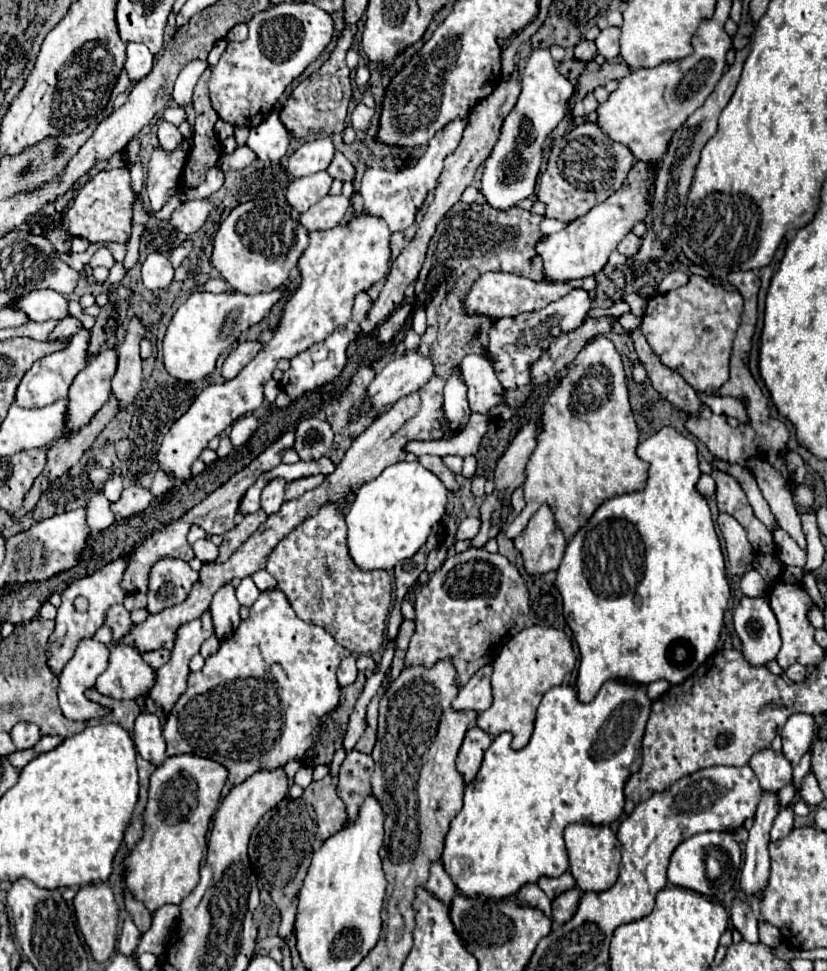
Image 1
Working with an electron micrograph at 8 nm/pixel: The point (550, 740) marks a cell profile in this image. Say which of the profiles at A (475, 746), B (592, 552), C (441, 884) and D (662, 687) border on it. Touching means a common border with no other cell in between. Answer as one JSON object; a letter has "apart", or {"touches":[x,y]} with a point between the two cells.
{"A":{"touches":[481,762]},"B":{"touches":[602,685]},"C":{"touches":[448,873]},"D":{"touches":[646,694]}}

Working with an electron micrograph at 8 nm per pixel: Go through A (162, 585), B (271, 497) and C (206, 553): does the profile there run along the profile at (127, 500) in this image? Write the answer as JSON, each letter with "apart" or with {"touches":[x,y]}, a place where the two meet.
{"A":"apart","B":"apart","C":"apart"}

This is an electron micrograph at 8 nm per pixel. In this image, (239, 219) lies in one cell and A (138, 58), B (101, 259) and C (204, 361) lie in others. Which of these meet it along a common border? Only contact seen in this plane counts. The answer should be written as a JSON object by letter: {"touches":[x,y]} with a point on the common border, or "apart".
{"A":"apart","B":"apart","C":{"touches":[256,294]}}

